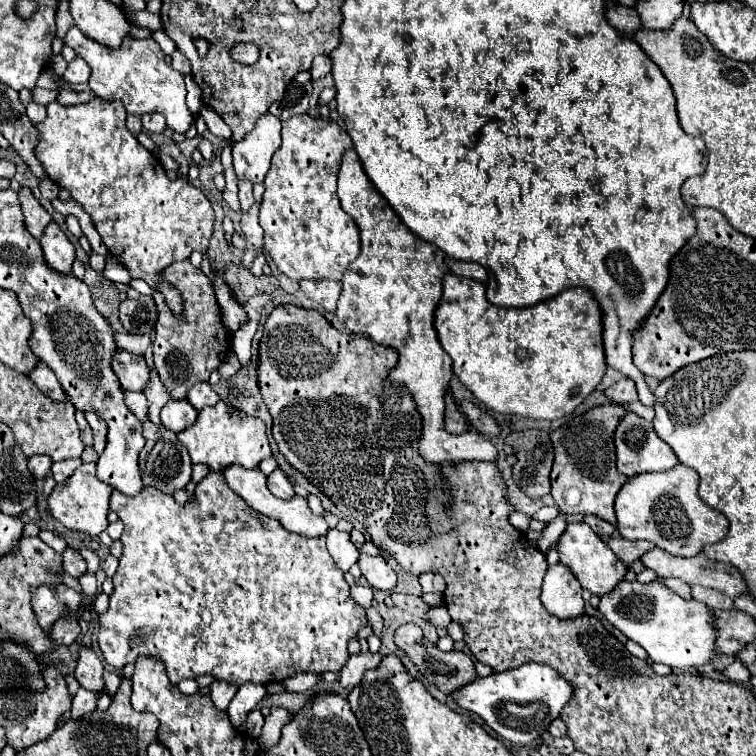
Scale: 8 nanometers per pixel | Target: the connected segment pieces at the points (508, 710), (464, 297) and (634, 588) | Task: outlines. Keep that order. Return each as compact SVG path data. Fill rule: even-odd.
M476 661L475 669L479 679L459 687L449 697L459 707L477 713L493 731L497 731L499 737L515 745L529 745L539 739L547 731L547 725L559 717L559 711L573 695L571 683L561 679L561 675L547 665L523 663L521 667L493 673L489 666Z
M445 275L443 295L433 319L441 347L453 359L459 381L489 409L515 413L529 419L559 419L575 411L605 375L605 355L601 343L601 311L591 291L567 289L547 301L523 309L505 309L485 299L483 283Z
M619 583L613 591L599 597L597 611L615 625L625 637L639 643L653 661L669 665L673 671L695 671L699 665L713 663L715 651L715 627L711 627L711 613L705 603L695 599L681 599L659 583L641 585Z

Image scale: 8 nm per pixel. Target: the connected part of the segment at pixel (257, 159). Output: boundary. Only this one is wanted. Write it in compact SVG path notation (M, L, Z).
M265 113L239 143L233 143L233 165L239 179L261 183L271 167L273 153L281 147L281 121Z

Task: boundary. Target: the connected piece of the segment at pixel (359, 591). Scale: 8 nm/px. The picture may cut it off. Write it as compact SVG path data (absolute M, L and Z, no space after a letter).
M353 585L351 587L351 597L361 605L361 607L371 607L371 599L373 599L373 589L371 587L361 587L361 585Z

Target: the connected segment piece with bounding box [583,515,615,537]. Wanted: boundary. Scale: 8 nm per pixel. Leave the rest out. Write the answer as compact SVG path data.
M585 515L583 521L585 521L585 523L587 523L599 537L611 537L613 531L615 531L615 525L607 523L607 521L599 519L599 517L593 517L593 515Z

